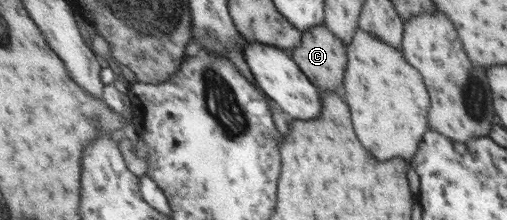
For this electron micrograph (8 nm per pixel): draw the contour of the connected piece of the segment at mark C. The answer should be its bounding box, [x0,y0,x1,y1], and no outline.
[288,25,346,92]

